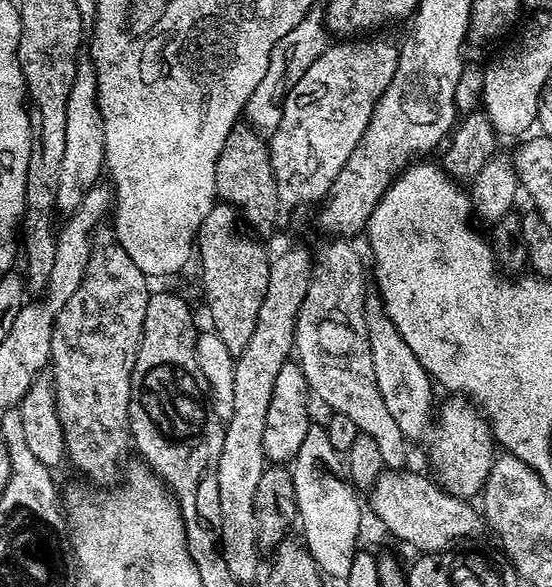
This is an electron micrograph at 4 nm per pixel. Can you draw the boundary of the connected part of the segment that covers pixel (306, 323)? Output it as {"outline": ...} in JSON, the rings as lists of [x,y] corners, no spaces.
{"outline":[[[332,237],[327,241],[329,243],[314,251],[310,285],[302,301],[302,309],[296,315],[294,355],[306,377],[309,392],[315,398],[317,395],[329,407],[329,412],[350,417],[361,435],[374,437],[374,445],[378,445],[378,453],[382,453],[385,468],[400,469],[407,464],[404,462],[408,459],[410,443],[402,429],[398,429],[398,421],[394,421],[390,409],[386,409],[386,401],[382,401],[382,393],[378,393],[378,381],[374,381],[374,361],[370,361],[370,337],[366,333],[364,316],[364,263],[359,253],[348,244],[351,242],[347,238]]]}

